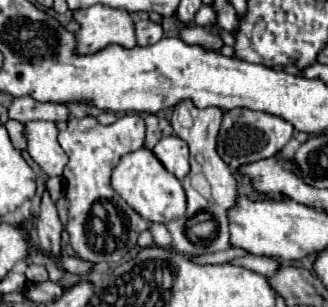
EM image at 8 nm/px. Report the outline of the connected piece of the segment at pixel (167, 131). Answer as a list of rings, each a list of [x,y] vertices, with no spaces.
[[[146,114],[144,120],[146,120],[146,142],[144,142],[144,148],[152,150],[160,138],[172,134],[172,126],[170,126],[170,122],[166,118],[156,116],[156,114]]]

